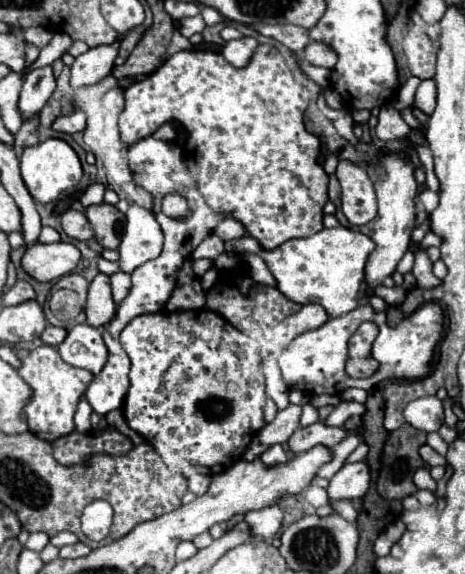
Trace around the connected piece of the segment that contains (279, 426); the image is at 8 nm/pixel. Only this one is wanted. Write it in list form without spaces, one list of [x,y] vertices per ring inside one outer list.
[[[289,404],[285,410],[281,410],[275,416],[275,422],[269,422],[267,426],[263,426],[259,430],[259,434],[251,440],[251,446],[245,450],[243,460],[253,462],[253,460],[261,458],[261,454],[263,454],[263,450],[267,450],[267,446],[287,442],[299,426],[299,416],[301,416],[301,406],[297,406],[297,404]]]

